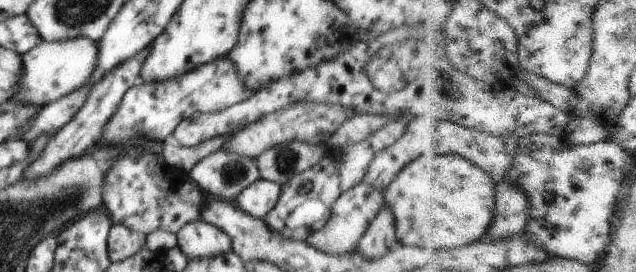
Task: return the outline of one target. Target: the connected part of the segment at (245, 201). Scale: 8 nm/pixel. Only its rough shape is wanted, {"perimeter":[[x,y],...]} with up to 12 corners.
{"perimeter":[[257,179],[237,196],[236,205],[265,218],[281,186]]}

